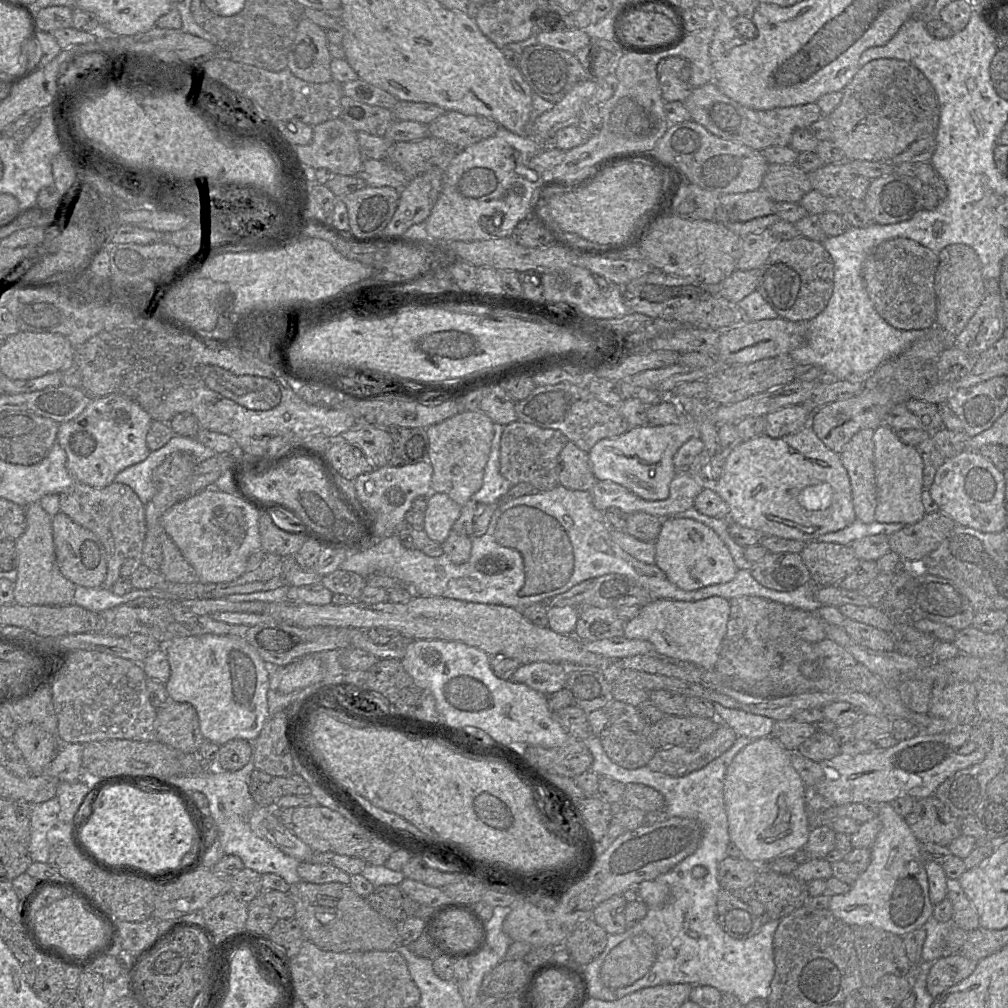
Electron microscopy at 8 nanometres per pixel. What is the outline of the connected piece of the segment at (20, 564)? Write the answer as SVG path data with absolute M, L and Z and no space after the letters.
M33 502L25 509L26 529L15 540L17 579L14 582L14 601L19 605L62 606L73 603L76 585L59 570L53 540L52 517L40 502Z

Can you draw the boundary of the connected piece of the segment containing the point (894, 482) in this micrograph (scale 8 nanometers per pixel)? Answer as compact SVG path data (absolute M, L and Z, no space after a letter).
M883 424L874 430L874 470L877 490L875 521L911 525L925 515L921 501L923 460L915 446L904 444L897 432Z

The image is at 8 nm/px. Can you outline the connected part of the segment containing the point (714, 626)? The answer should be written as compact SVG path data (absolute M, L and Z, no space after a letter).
M718 596L693 602L654 599L639 607L638 615L625 623L623 637L649 641L655 654L664 658L714 669L730 616L728 600Z

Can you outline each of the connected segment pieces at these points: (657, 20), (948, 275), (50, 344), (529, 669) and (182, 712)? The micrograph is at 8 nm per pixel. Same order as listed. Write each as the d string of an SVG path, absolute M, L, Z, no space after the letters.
M635 11L623 21L624 38L636 47L656 47L671 43L677 30L671 20L658 12Z
M951 244L938 254L938 267L934 279L936 293L936 325L958 335L986 297L982 278L982 264L977 253L968 245Z
M21 331L13 339L6 340L5 350L1 357L3 374L16 380L29 380L50 372L63 371L74 363L75 348L68 338L59 333L34 333Z
M534 662L521 664L509 680L523 683L544 695L552 695L565 687L568 674L569 667L564 664Z
M169 701L157 709L157 741L187 754L197 754L204 741L194 707Z

